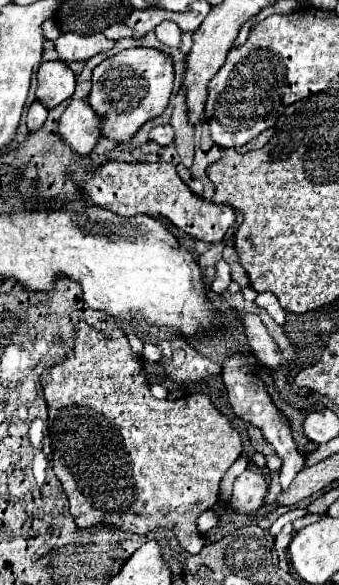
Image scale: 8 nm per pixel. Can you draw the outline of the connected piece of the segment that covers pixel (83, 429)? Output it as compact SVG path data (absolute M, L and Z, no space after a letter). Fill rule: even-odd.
M75 321L73 325L75 325L73 355L55 363L47 371L43 371L41 385L43 385L45 401L47 401L47 407L49 407L49 437L51 437L51 447L53 447L53 471L59 477L59 481L63 485L63 491L69 497L69 507L71 507L71 515L75 519L75 525L79 529L107 525L107 527L115 527L115 529L131 531L131 533L149 533L157 527L171 529L185 551L199 553L205 545L205 537L201 537L197 533L195 521L203 511L213 509L213 505L217 501L217 495L219 495L219 483L221 483L223 475L235 463L235 459L241 455L243 445L241 445L239 433L231 427L229 419L215 409L215 405L209 401L207 395L197 393L197 395L187 395L187 397L181 397L181 399L175 399L175 401L155 399L149 391L149 379L147 379L147 373L143 371L143 361L131 351L131 345L129 345L129 341L127 341L127 337L121 329L113 329L113 331L105 333L105 331L93 329L85 321Z

